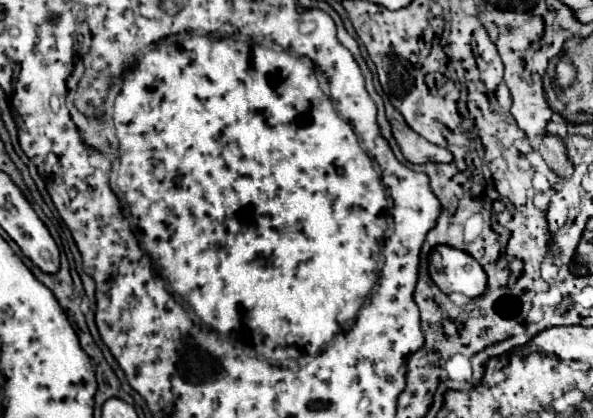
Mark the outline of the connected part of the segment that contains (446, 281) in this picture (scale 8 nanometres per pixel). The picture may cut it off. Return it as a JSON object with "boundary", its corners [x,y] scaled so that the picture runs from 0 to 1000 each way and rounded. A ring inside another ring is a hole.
{"boundary":[[[735,589],[735,603],[742,608],[742,636],[732,641],[728,632],[722,636],[722,656],[728,665],[728,675],[749,699],[749,703],[762,703],[762,699],[779,699],[793,713],[809,708],[820,694],[820,656],[809,641],[809,632],[786,608],[782,598],[772,598],[766,589]]]}

